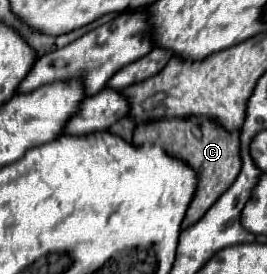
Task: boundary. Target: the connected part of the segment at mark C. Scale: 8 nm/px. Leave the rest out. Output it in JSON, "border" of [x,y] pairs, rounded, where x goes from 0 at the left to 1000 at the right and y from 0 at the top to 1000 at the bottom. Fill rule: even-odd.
{"border":[[[704,427],[704,434],[622,434],[622,442],[569,442],[569,449],[532,449],[502,471],[502,529],[584,529],[607,536],[637,573],[674,580],[697,602],[719,602],[742,646],[742,690],[704,748],[697,792],[682,807],[682,836],[742,814],[764,777],[809,741],[809,726],[884,661],[899,631],[899,507],[891,478],[854,485],[801,442],[772,427]]]}

